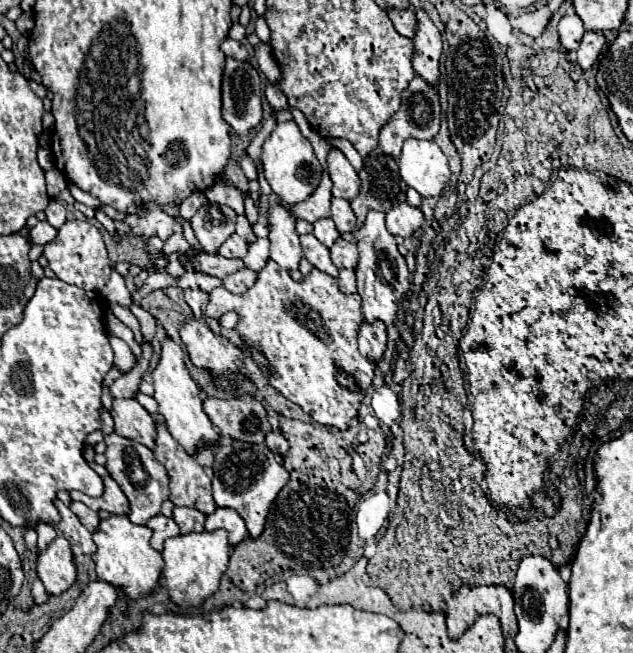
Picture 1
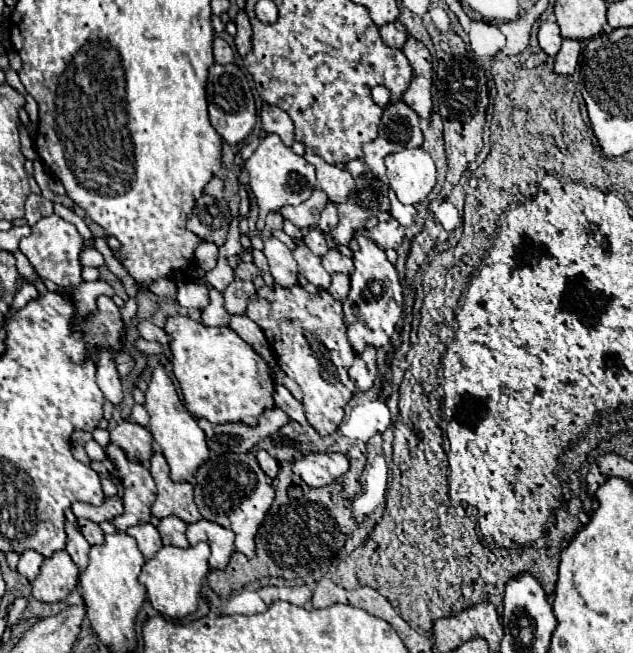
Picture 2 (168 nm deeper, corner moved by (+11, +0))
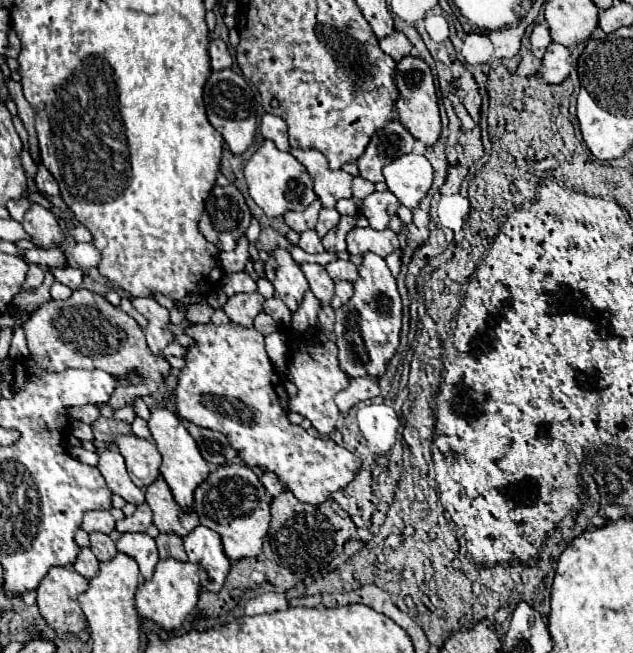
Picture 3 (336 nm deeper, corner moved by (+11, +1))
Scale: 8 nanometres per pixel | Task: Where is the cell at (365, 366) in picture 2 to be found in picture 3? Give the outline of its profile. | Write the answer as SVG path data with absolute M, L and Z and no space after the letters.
M362 377L362 379L350 379L350 385L348 389L344 389L342 393L338 393L334 397L340 413L348 413L354 405L362 403L362 401L368 401L368 399L374 399L380 395L380 389L378 389L378 383L372 379L372 377Z

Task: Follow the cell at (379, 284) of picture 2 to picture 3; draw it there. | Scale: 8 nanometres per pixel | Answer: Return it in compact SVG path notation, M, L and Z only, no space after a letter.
M366 253L364 255L364 263L360 265L360 277L358 281L354 281L354 297L342 307L342 317L338 317L338 309L336 309L336 345L338 345L338 361L340 361L340 369L356 379L356 377L364 377L370 375L372 379L380 379L386 373L386 363L392 359L392 355L398 349L400 343L400 327L402 327L402 301L396 289L396 279L392 277L386 261L374 253Z

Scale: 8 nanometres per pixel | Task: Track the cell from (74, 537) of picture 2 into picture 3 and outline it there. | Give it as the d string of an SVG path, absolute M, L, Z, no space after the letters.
M82 549L80 555L78 555L78 561L74 563L74 569L76 569L82 577L92 579L92 577L96 577L96 573L98 573L98 569L100 569L98 565L100 565L100 561L94 557L94 553L92 553L90 549Z

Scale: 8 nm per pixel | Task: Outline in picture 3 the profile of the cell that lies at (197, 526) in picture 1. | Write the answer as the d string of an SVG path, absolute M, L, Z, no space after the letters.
M158 535L156 537L156 545L158 545L158 553L160 559L172 557L172 559L180 559L180 561L188 561L186 553L184 553L184 545L182 539L176 535Z

